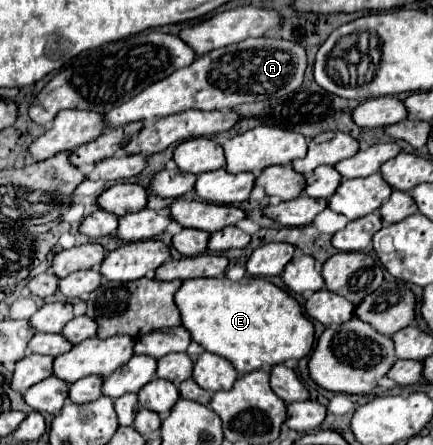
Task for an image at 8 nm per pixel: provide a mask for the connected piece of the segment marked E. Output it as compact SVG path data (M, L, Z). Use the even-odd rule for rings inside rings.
M245 276L239 282L227 278L185 280L175 294L181 312L181 326L189 330L191 340L207 352L223 356L239 374L253 370L269 371L289 358L301 360L313 348L315 328L301 312L301 306L285 290L263 278Z

